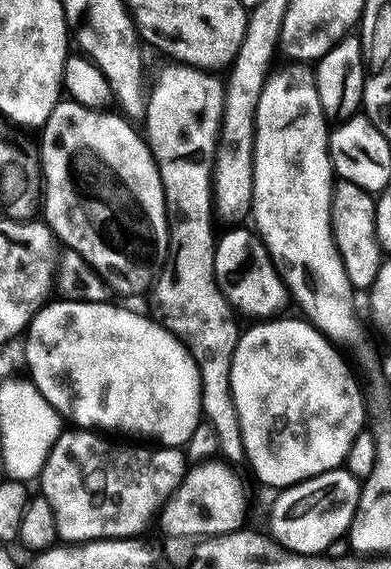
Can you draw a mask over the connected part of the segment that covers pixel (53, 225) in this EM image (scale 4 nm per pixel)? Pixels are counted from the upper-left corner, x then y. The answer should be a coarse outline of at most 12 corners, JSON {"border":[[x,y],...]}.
{"border":[[124,115],[39,132],[43,220],[114,293],[152,289],[165,195]]}

